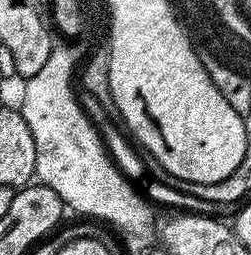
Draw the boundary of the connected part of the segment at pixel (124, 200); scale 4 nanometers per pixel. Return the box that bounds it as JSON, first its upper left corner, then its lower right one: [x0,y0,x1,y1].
[20,46,155,235]

